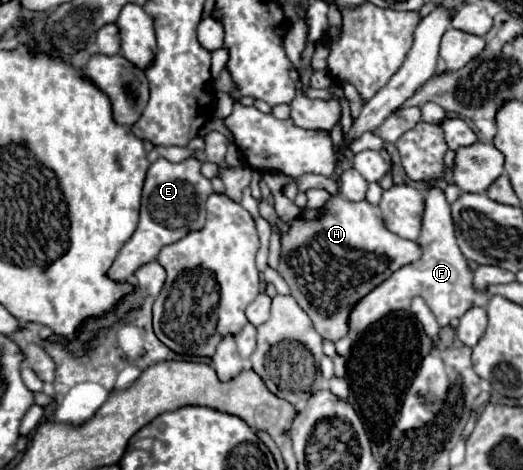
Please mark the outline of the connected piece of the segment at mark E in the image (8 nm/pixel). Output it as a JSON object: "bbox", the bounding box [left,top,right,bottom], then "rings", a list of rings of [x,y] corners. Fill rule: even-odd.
{"bbox":[108,158,212,280],"rings":[[[158,158],[150,164],[146,174],[146,184],[142,192],[142,208],[140,208],[140,224],[132,238],[118,252],[108,276],[112,280],[128,280],[142,264],[156,260],[162,246],[172,244],[184,238],[188,232],[200,230],[206,220],[206,198],[212,194],[210,180],[200,174],[200,162],[196,158],[188,158],[184,162],[172,164],[164,158]]]}

